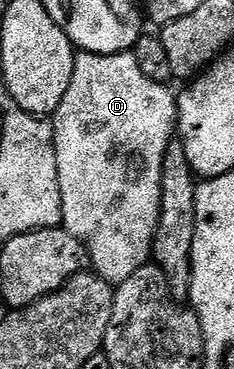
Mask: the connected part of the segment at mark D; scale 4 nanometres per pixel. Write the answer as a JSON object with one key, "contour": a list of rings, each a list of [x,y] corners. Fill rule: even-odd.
{"contour":[[[77,52],[74,63],[74,75],[66,95],[62,96],[61,105],[51,118],[53,127],[54,147],[57,151],[58,184],[61,188],[62,199],[62,228],[70,235],[74,235],[88,251],[88,260],[91,268],[102,278],[107,285],[118,286],[126,283],[134,271],[152,261],[152,244],[158,229],[160,218],[160,204],[162,203],[162,163],[168,150],[168,144],[174,140],[176,129],[176,98],[175,92],[171,93],[168,85],[154,83],[154,79],[146,79],[142,75],[142,67],[138,67],[135,52],[127,53],[86,53]]]}

